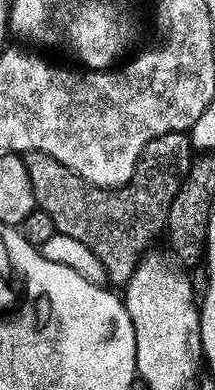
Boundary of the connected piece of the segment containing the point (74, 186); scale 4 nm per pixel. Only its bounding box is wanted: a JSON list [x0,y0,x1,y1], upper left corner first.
[23,132,194,284]

